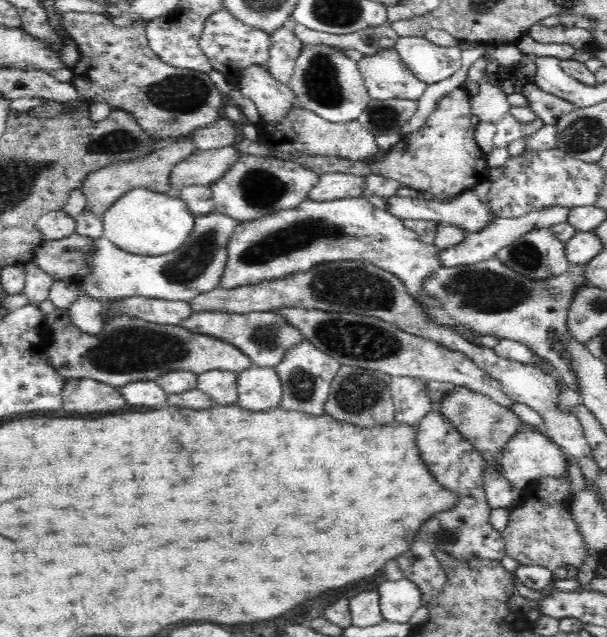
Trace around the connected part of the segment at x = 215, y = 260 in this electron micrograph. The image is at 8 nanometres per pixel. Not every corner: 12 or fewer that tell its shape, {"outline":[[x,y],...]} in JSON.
{"outline":[[194,214],[175,251],[138,256],[105,236],[92,274],[51,286],[68,308],[106,300],[193,301],[220,285],[227,246],[245,221]]}

